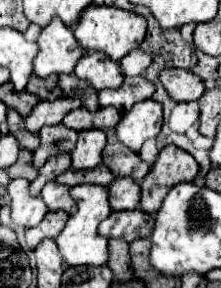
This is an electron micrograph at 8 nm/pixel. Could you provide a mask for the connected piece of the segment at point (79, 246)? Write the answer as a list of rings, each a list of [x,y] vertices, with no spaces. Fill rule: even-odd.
[[[78,185],[70,189],[70,197],[76,201],[78,211],[72,217],[68,217],[66,227],[56,237],[58,251],[64,257],[66,267],[80,267],[80,265],[100,267],[108,261],[108,239],[100,237],[96,229],[98,229],[98,223],[112,213],[108,205],[108,189],[98,185]]]

